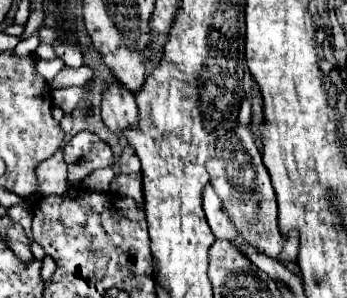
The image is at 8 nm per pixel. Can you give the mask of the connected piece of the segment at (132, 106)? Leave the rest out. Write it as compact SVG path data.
M108 85L102 95L102 121L104 125L122 135L124 129L136 125L138 121L138 107L134 95L122 85Z

